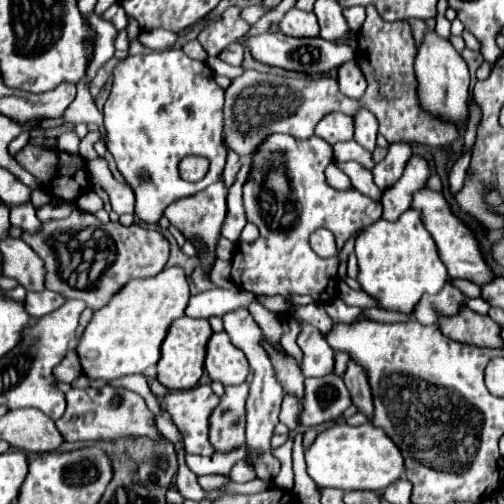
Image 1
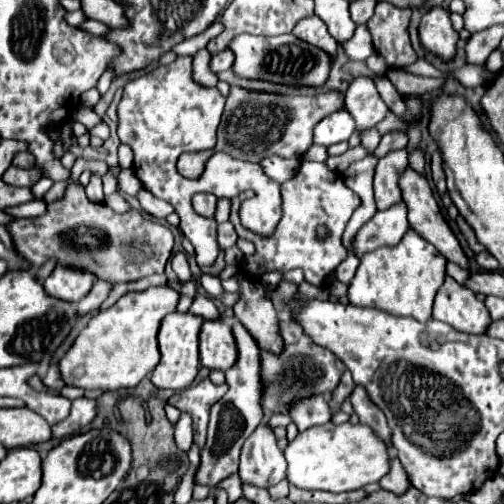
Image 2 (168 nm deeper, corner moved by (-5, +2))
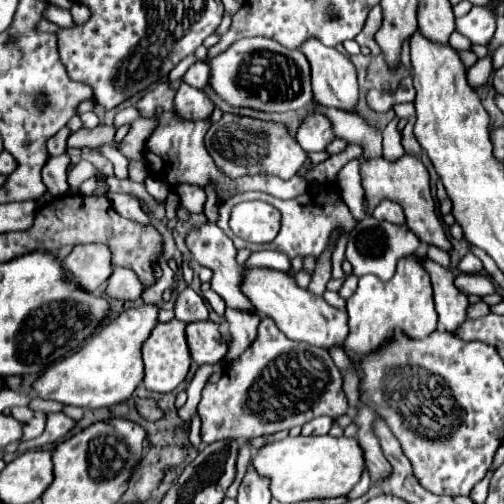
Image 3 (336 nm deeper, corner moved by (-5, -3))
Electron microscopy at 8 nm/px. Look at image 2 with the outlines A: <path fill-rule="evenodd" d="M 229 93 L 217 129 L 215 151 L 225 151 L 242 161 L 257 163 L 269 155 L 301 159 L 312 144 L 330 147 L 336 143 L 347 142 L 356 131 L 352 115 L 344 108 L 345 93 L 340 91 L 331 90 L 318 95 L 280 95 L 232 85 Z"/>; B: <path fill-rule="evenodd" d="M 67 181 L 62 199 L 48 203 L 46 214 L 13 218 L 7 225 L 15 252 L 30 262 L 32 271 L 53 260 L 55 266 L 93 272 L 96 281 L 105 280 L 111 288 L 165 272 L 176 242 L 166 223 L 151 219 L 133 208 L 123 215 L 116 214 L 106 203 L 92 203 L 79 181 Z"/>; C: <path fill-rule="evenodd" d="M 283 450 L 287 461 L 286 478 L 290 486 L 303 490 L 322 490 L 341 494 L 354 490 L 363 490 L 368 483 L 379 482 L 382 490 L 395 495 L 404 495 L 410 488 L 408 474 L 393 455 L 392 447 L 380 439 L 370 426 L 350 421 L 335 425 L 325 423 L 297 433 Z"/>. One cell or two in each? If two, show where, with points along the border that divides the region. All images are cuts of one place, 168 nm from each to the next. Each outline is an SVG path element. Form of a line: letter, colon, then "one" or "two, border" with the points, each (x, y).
A: two, border (343, 108), (324, 116), (313, 127), (313, 143)
B: one
C: two, border (392, 454), (389, 471), (379, 482)

